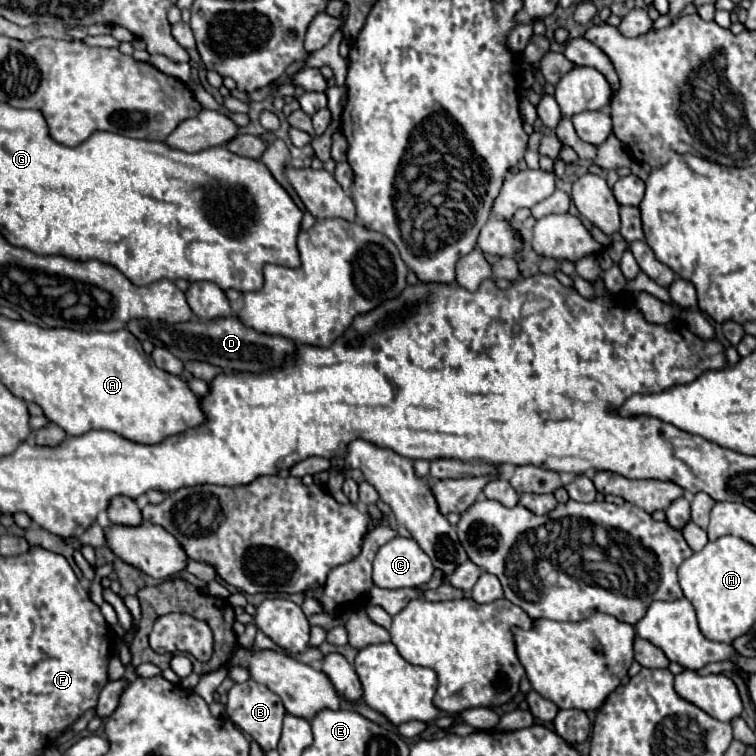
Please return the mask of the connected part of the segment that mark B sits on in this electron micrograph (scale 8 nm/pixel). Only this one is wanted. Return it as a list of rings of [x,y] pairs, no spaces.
[[[253,679],[233,685],[233,689],[229,691],[227,715],[239,729],[243,729],[247,735],[251,735],[251,739],[257,741],[265,751],[277,749],[279,739],[281,739],[281,725],[283,725],[283,717],[285,717],[285,705],[281,703],[281,699],[269,687],[253,681]]]

